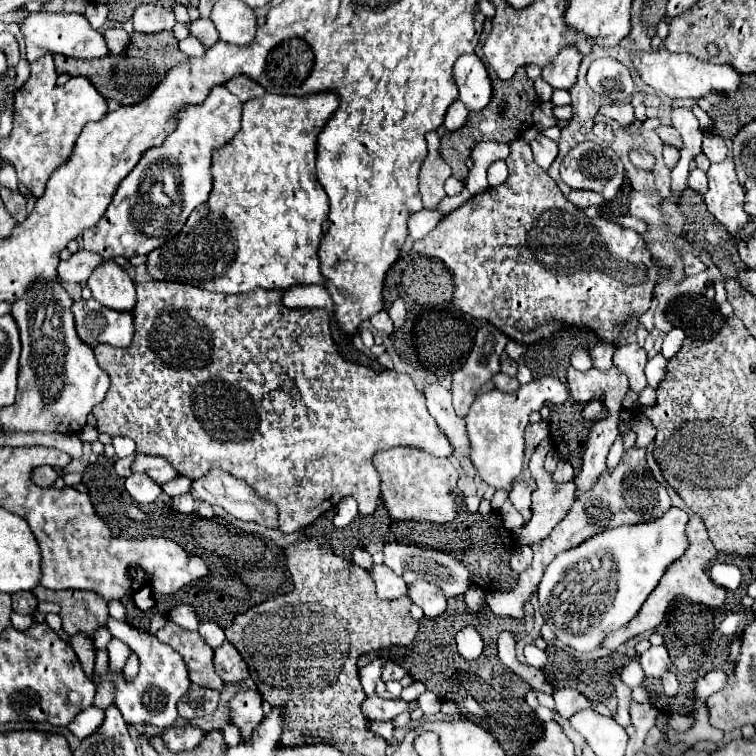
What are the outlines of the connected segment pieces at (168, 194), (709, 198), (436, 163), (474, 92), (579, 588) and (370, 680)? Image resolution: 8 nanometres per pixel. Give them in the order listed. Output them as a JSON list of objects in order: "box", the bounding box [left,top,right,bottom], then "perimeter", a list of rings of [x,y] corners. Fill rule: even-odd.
[{"box":[82,87,242,261],"perimeter":[[[216,87],[216,91],[212,91],[212,95],[208,95],[208,99],[200,107],[186,107],[184,115],[180,115],[176,131],[168,135],[164,145],[148,149],[142,155],[140,163],[134,167],[134,171],[120,183],[108,211],[104,213],[104,219],[100,219],[94,227],[84,231],[82,235],[84,249],[100,253],[106,261],[118,255],[130,259],[134,255],[148,255],[152,249],[172,239],[184,227],[188,215],[198,205],[206,203],[212,187],[212,171],[210,171],[212,153],[230,143],[234,135],[240,131],[242,107],[240,100],[226,87]]]},{"box":[704,159,748,233],"perimeter":[[[724,159],[722,163],[714,163],[708,169],[708,179],[710,187],[704,195],[708,211],[730,233],[736,233],[746,225],[748,215],[744,211],[744,189],[738,183],[734,161]]]},{"box":[420,131,452,209],"perimeter":[[[436,131],[426,135],[428,141],[428,157],[420,169],[420,193],[426,209],[436,209],[438,203],[446,197],[444,181],[452,175],[450,165],[440,157],[440,137]]]},{"box":[454,53,490,111],"perimeter":[[[476,53],[458,57],[454,65],[454,81],[460,91],[458,99],[466,105],[468,111],[480,111],[490,103],[490,75]]]},{"box":[538,507,688,651],"perimeter":[[[670,507],[662,517],[602,531],[576,549],[556,555],[546,567],[538,607],[556,637],[576,651],[594,651],[602,639],[624,627],[648,599],[660,577],[688,549],[688,513]]]},{"box":[360,659,384,695],"perimeter":[[[374,659],[372,663],[368,663],[366,667],[360,669],[360,683],[362,683],[362,689],[364,689],[366,695],[374,693],[374,687],[376,687],[376,681],[380,679],[380,669],[382,667],[384,667],[384,663]]]}]

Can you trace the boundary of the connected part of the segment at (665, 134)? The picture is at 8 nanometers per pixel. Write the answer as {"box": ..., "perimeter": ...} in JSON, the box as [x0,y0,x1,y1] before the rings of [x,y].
{"box":[656,125,682,147],"perimeter":[[[660,125],[658,129],[656,129],[656,133],[658,133],[658,137],[662,139],[662,143],[664,145],[674,145],[674,147],[682,147],[682,139],[680,139],[680,133],[674,129],[674,127],[670,127],[670,125]]]}

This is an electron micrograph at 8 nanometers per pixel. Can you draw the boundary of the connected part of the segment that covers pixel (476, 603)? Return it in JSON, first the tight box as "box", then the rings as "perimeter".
{"box":[464,588,486,611],"perimeter":[[[472,588],[464,595],[466,603],[472,607],[472,611],[479,611],[485,601],[486,591],[480,588]]]}

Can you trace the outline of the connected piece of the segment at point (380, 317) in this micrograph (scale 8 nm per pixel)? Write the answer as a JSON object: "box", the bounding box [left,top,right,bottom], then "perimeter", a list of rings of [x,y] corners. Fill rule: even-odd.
{"box":[370,311,394,333],"perimeter":[[[380,311],[380,313],[376,313],[374,317],[370,317],[370,323],[372,323],[372,327],[374,327],[376,331],[382,331],[382,333],[392,333],[392,331],[394,331],[392,321],[390,321],[390,317],[388,317],[386,311]]]}

